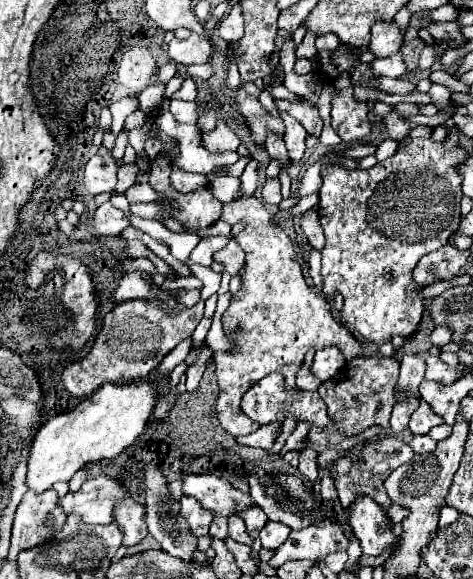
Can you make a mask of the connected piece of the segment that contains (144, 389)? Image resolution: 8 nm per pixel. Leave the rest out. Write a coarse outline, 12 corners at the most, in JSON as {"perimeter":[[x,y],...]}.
{"perimeter":[[103,384],[35,436],[27,486],[45,492],[145,430],[159,388]]}

